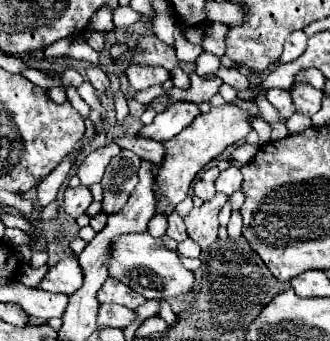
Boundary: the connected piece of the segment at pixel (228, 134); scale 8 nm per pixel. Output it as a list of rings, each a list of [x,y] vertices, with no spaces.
[[[223,104],[219,108],[211,108],[207,114],[199,114],[193,124],[189,124],[189,128],[185,128],[185,132],[177,134],[173,140],[165,142],[165,162],[161,164],[159,170],[159,188],[161,194],[169,198],[169,208],[165,210],[165,214],[169,214],[181,200],[185,200],[189,184],[193,182],[195,174],[209,164],[213,158],[217,158],[227,146],[237,144],[241,140],[245,140],[245,136],[253,130],[251,126],[251,116],[247,110],[235,106],[235,104]]]

